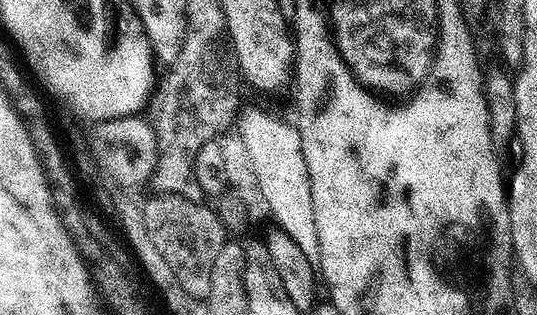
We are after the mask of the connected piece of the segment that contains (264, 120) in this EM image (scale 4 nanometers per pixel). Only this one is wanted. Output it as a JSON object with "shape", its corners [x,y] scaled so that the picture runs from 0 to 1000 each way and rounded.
{"shape":[[[460,343],[447,371],[447,419],[453,422],[458,460],[464,460],[467,498],[473,498],[473,524],[479,524],[480,571],[486,575],[486,600],[492,606],[492,629],[497,632],[501,686],[510,686],[508,711],[529,730],[536,759],[559,784],[559,797],[579,822],[594,813],[594,756],[590,733],[590,683],[585,676],[585,619],[575,556],[574,517],[566,505],[562,476],[562,425],[555,419],[546,394],[523,384],[488,346]]]}

